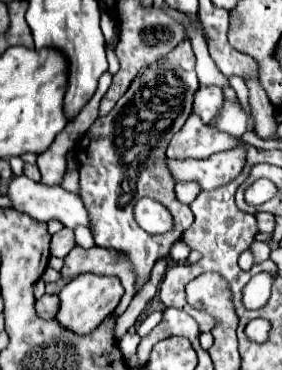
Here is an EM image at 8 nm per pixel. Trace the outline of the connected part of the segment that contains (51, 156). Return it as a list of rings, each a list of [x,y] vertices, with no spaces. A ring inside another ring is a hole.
[[[83,113],[71,121],[57,137],[55,137],[55,143],[37,157],[37,167],[41,171],[41,181],[45,185],[59,185],[61,183],[61,177],[67,169],[67,163],[65,163],[65,153],[69,151],[69,147],[73,145],[71,137],[73,135],[81,135],[85,131],[85,125],[89,125],[89,121],[93,119],[83,119]]]

